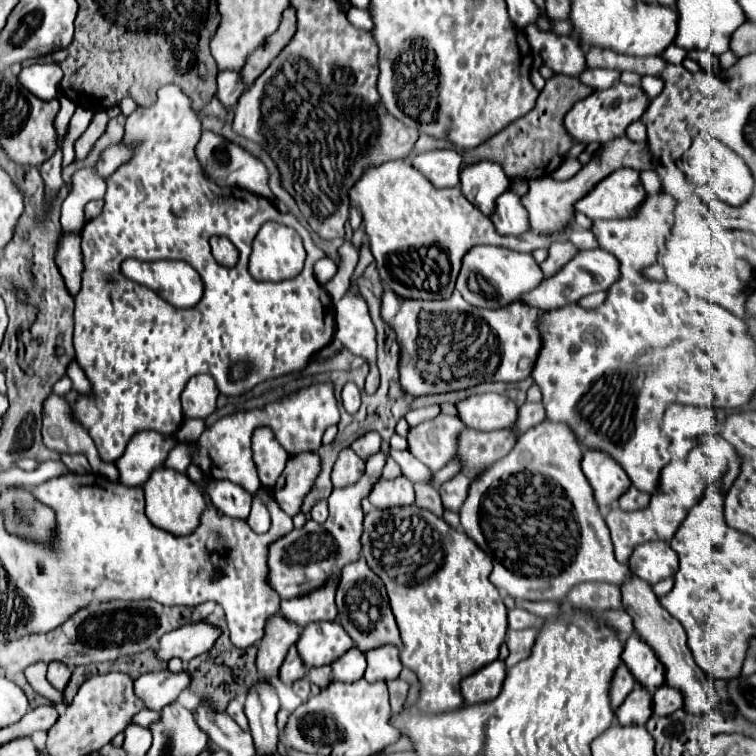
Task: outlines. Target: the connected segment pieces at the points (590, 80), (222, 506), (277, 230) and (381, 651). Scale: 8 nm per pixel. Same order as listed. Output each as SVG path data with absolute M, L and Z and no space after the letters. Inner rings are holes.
M589 69L581 73L581 81L591 89L607 89L619 79L619 71L613 69Z
M207 481L205 491L211 497L211 503L229 517L239 517L239 519L247 519L249 511L251 511L251 503L253 503L253 495L249 495L249 491L245 491L243 487L237 487L235 483L229 481Z
M265 223L261 231L257 233L253 241L253 253L249 259L249 273L253 279L263 279L263 281L279 281L279 279L289 279L295 273L301 273L303 261L305 261L305 249L301 243L301 237L297 235L295 229L277 225L277 223ZM291 263L297 263L297 269L291 269Z
M385 645L385 647L377 647L365 653L367 657L367 671L365 671L365 679L369 683L375 681L393 681L399 677L403 665L399 659L399 649L393 645Z

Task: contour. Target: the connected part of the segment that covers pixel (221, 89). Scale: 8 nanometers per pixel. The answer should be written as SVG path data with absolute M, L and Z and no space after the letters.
M223 71L217 75L215 99L223 105L223 109L229 111L231 107L235 107L235 103L243 91L245 91L245 85L239 81L237 71Z

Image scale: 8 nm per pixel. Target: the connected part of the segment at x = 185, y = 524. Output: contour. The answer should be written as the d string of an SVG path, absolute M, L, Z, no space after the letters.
M159 467L151 473L143 489L145 489L145 513L155 527L165 529L173 535L191 535L199 527L201 515L207 507L205 491L201 485L191 481L187 473L179 473L169 467Z

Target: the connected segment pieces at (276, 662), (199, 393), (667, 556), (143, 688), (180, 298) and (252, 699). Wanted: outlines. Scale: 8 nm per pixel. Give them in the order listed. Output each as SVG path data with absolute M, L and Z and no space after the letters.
M281 613L271 615L269 623L265 625L265 635L259 641L257 653L257 669L259 675L265 679L275 679L279 675L279 667L289 651L291 645L299 639L299 627L281 619Z
M200 374L193 377L183 395L181 395L181 405L183 405L183 417L197 417L206 419L216 410L216 400L219 391L214 379L208 374Z
M649 541L635 547L629 557L629 569L653 585L665 577L673 577L679 569L679 559L669 547L669 541Z
M169 669L163 671L151 671L135 679L135 693L145 703L145 707L161 711L161 707L167 707L173 703L183 689L189 687L189 671L173 673Z
M125 259L121 275L129 281L153 289L175 307L193 307L203 295L199 273L185 261L139 261Z
M259 679L259 683L249 689L249 695L245 699L245 715L249 719L251 735L259 755L267 755L277 749L277 711L279 699L275 685L265 683L265 679Z

